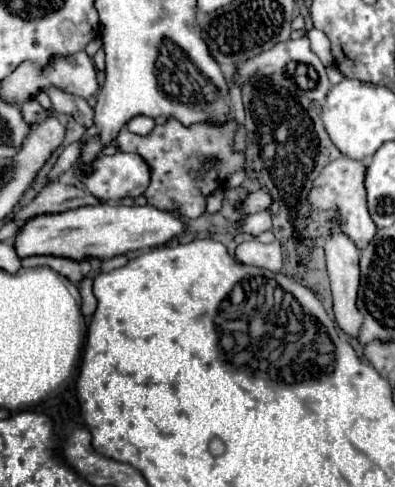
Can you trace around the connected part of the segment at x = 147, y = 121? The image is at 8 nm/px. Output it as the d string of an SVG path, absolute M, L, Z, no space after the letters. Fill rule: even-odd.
M137 115L137 117L133 117L133 119L127 123L127 129L129 129L131 133L139 133L139 135L149 133L153 127L155 127L155 121L153 121L151 117L145 117L145 115Z

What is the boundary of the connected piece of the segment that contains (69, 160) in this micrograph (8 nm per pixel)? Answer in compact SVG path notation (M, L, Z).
M75 141L75 143L67 145L67 147L63 149L61 157L57 159L57 163L53 165L49 177L51 177L51 179L57 179L57 177L61 177L65 171L69 171L69 169L75 165L75 161L79 159L81 151L83 151L83 143L81 143L81 141Z

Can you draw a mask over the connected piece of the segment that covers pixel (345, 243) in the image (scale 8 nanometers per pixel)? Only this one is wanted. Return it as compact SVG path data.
M335 233L331 239L325 241L325 257L327 257L327 271L331 279L333 291L333 313L337 325L353 339L359 337L359 329L363 325L363 315L357 309L357 289L359 289L359 249L345 233Z

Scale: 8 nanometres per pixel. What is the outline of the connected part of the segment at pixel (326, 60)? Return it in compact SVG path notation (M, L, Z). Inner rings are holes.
M311 29L311 31L307 31L307 37L309 37L309 43L311 43L311 51L321 59L321 63L325 67L333 65L333 57L331 57L329 41L327 41L325 33L321 33L319 29Z

